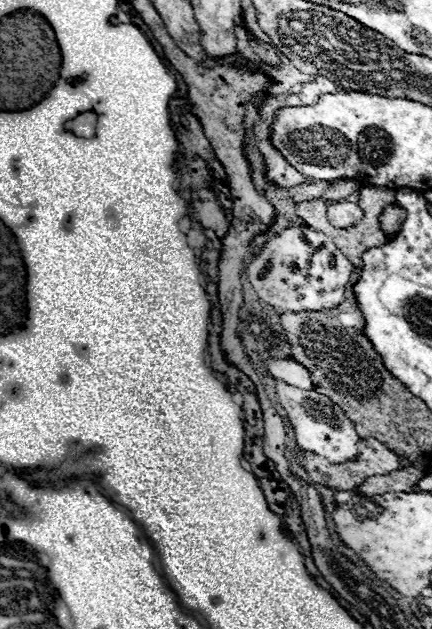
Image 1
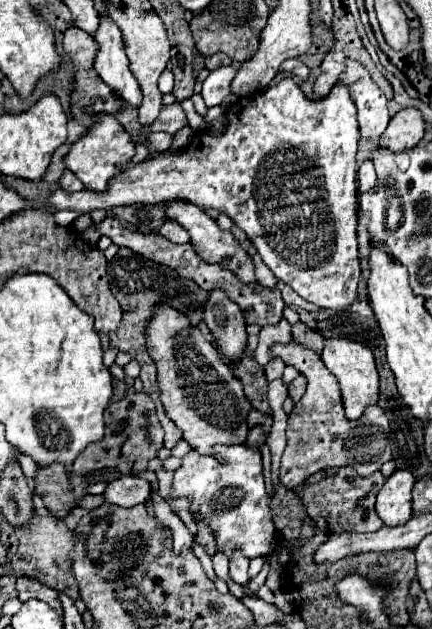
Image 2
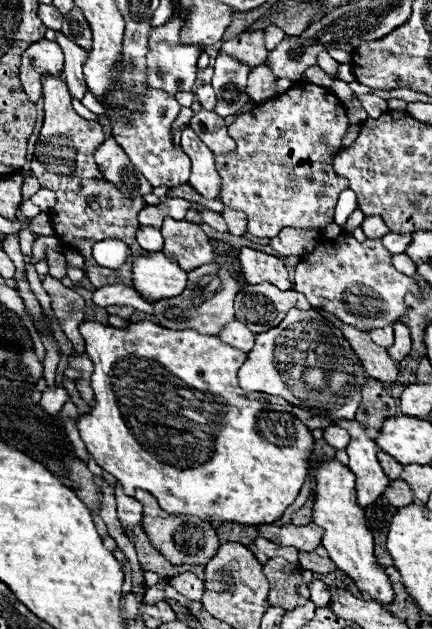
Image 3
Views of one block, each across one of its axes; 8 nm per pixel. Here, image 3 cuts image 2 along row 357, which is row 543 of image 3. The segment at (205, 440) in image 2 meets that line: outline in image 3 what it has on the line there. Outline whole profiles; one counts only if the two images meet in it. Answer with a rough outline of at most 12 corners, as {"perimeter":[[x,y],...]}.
{"perimeter":[[138,490],[142,528],[172,564],[206,564],[220,540],[196,516],[170,516]]}

